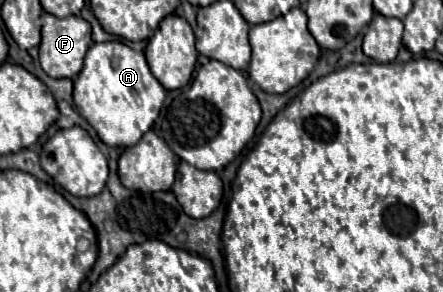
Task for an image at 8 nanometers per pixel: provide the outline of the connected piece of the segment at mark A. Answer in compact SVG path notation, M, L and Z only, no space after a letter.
M113 40L89 46L83 70L75 80L73 98L79 114L97 130L107 146L135 146L157 120L165 88L151 74L143 52L135 52L127 44Z

